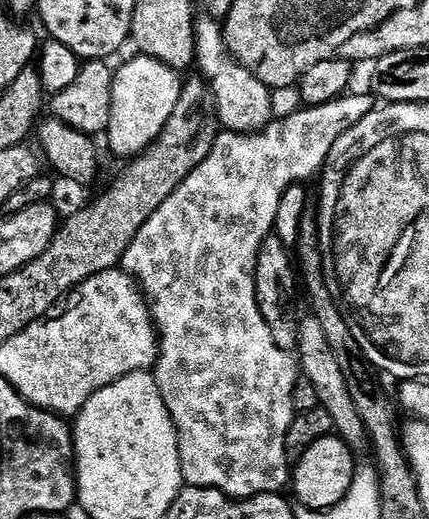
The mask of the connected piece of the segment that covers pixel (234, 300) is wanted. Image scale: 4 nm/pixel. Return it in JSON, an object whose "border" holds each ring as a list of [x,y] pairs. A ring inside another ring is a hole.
{"border":[[[348,92],[343,95],[342,98],[335,98],[329,104],[321,104],[320,106],[308,106],[306,108],[299,108],[296,114],[291,114],[288,118],[280,120],[272,120],[264,130],[260,130],[254,134],[233,134],[230,132],[219,132],[214,135],[211,143],[211,151],[209,156],[205,160],[201,160],[201,164],[197,168],[193,168],[189,172],[189,176],[181,183],[181,185],[175,189],[173,196],[169,196],[169,200],[165,200],[165,204],[161,204],[161,208],[157,208],[157,212],[153,212],[153,216],[149,216],[149,220],[145,220],[145,224],[141,228],[141,232],[137,232],[137,236],[133,236],[133,240],[129,244],[129,248],[125,252],[121,266],[126,270],[128,274],[132,275],[136,282],[139,284],[139,289],[143,291],[150,307],[151,318],[155,322],[155,329],[159,335],[159,358],[155,362],[153,367],[153,373],[155,376],[155,383],[157,388],[161,392],[161,400],[165,400],[165,408],[169,408],[169,416],[173,420],[173,424],[177,428],[179,433],[179,455],[181,456],[181,472],[183,473],[183,480],[187,486],[203,486],[206,490],[219,490],[228,498],[240,499],[240,498],[252,498],[258,494],[278,494],[284,488],[283,485],[288,485],[289,482],[289,459],[287,456],[287,449],[285,448],[285,440],[287,439],[287,433],[289,428],[293,424],[295,415],[297,413],[297,407],[295,407],[295,374],[297,378],[297,362],[294,357],[288,351],[282,350],[275,346],[273,336],[269,332],[269,328],[265,324],[265,320],[261,316],[259,311],[259,301],[255,295],[255,261],[259,255],[259,249],[261,244],[267,237],[274,231],[275,221],[277,220],[277,208],[281,204],[282,194],[286,192],[289,187],[303,178],[311,178],[320,173],[323,167],[327,164],[327,154],[333,148],[333,144],[337,144],[337,140],[341,136],[345,136],[345,132],[349,132],[349,128],[353,128],[357,124],[361,124],[361,120],[365,120],[365,116],[369,116],[372,110],[376,109],[377,102],[370,93],[364,92],[364,94],[354,94],[354,92]]]}

